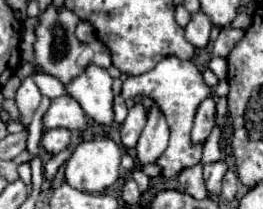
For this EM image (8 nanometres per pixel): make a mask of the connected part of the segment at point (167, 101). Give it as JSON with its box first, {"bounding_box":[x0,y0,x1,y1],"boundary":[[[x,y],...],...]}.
{"bounding_box":[120,57,212,179],"boundary":[[[164,57],[152,71],[144,73],[144,75],[136,75],[128,77],[122,85],[120,94],[125,100],[135,97],[150,97],[152,101],[156,101],[170,125],[170,145],[164,151],[164,155],[160,155],[160,159],[156,161],[156,165],[162,169],[162,177],[172,179],[176,177],[182,169],[188,169],[196,163],[200,163],[202,159],[202,143],[192,143],[190,139],[190,129],[192,129],[192,119],[194,119],[194,111],[200,105],[202,99],[210,97],[212,91],[210,87],[204,83],[202,73],[198,71],[198,67],[192,61],[182,61],[178,57]]]}

